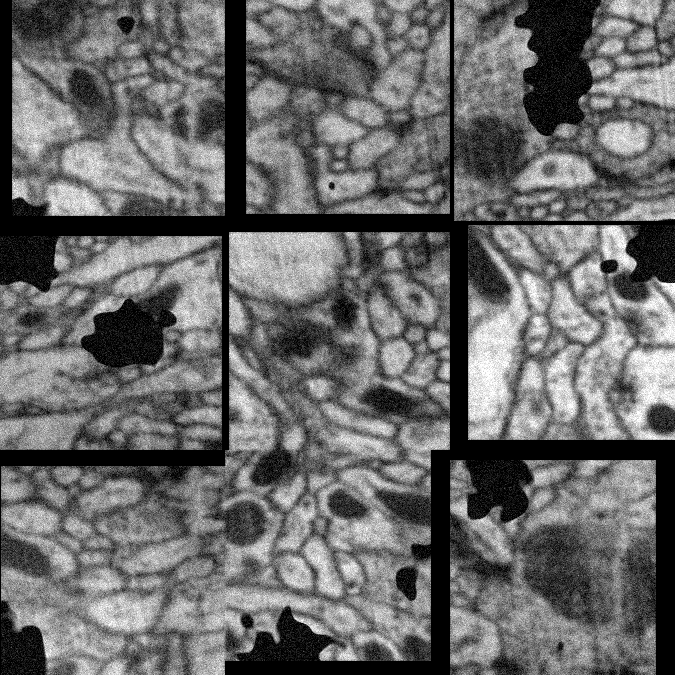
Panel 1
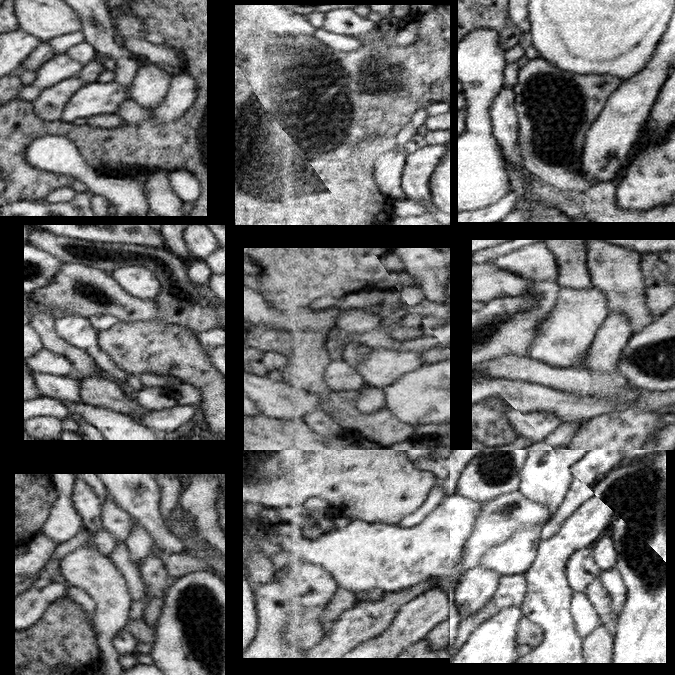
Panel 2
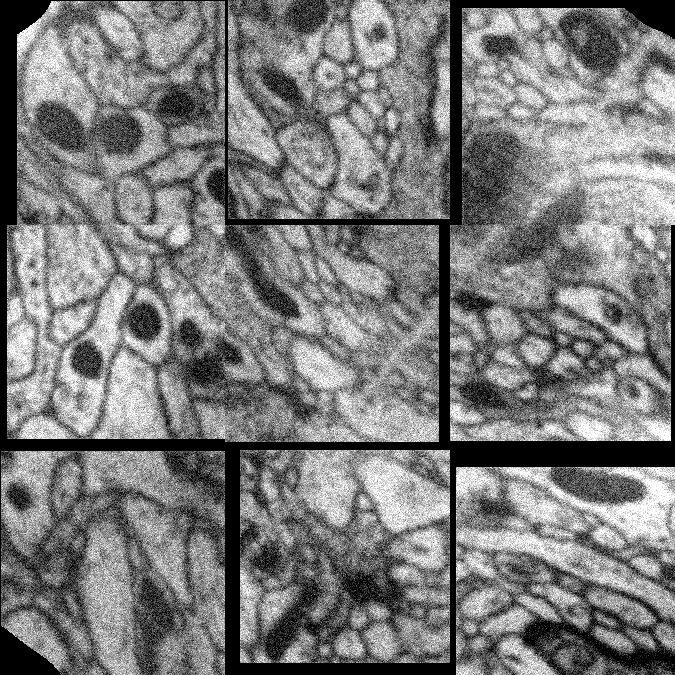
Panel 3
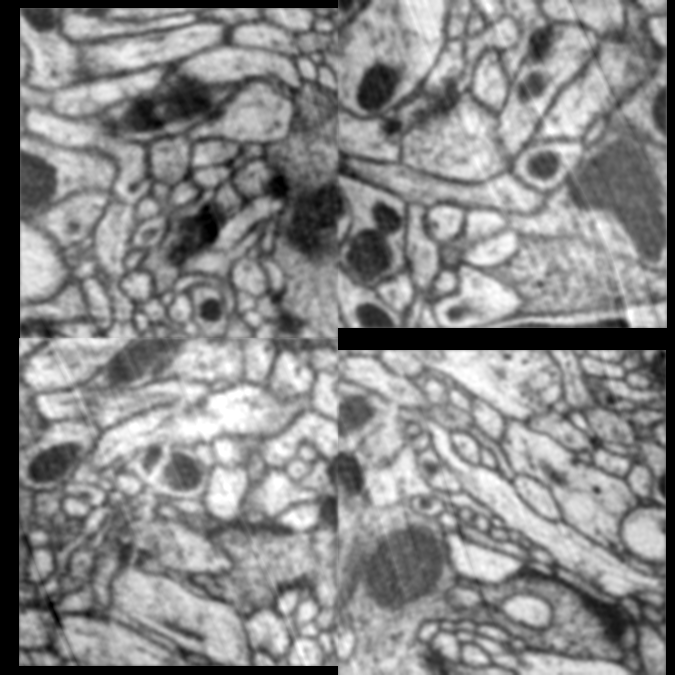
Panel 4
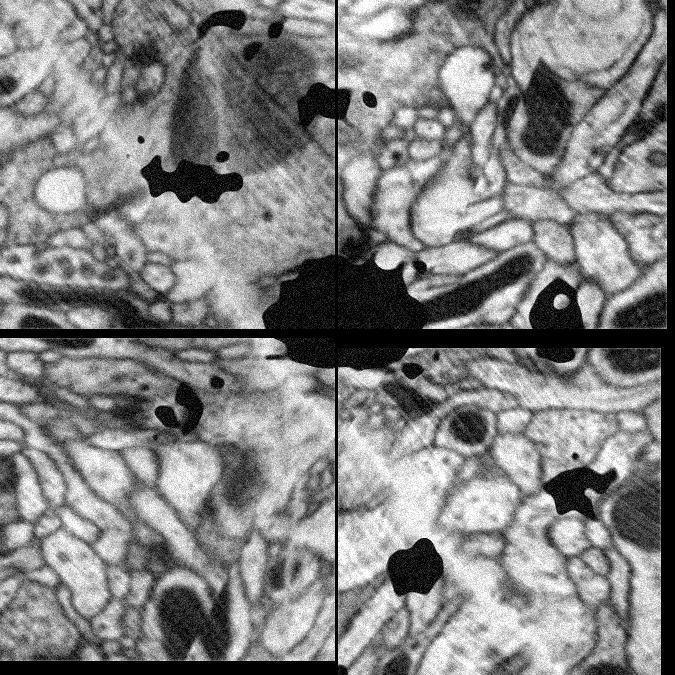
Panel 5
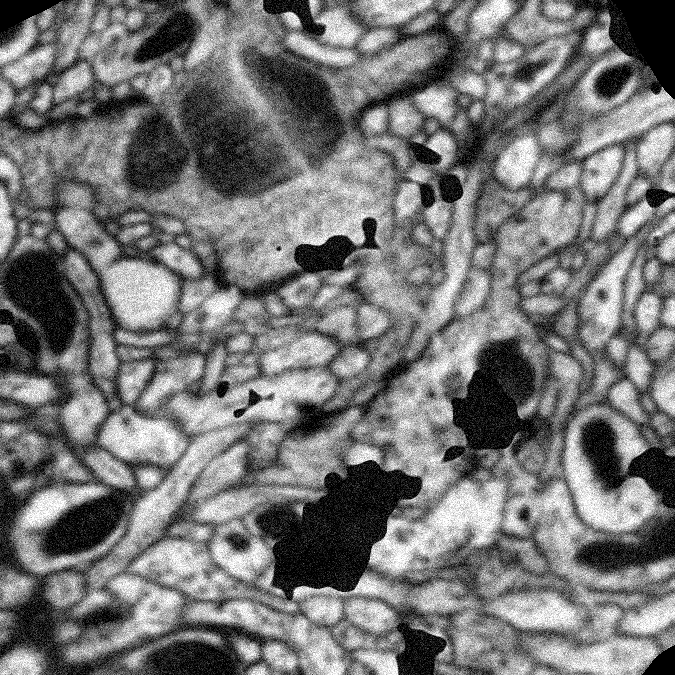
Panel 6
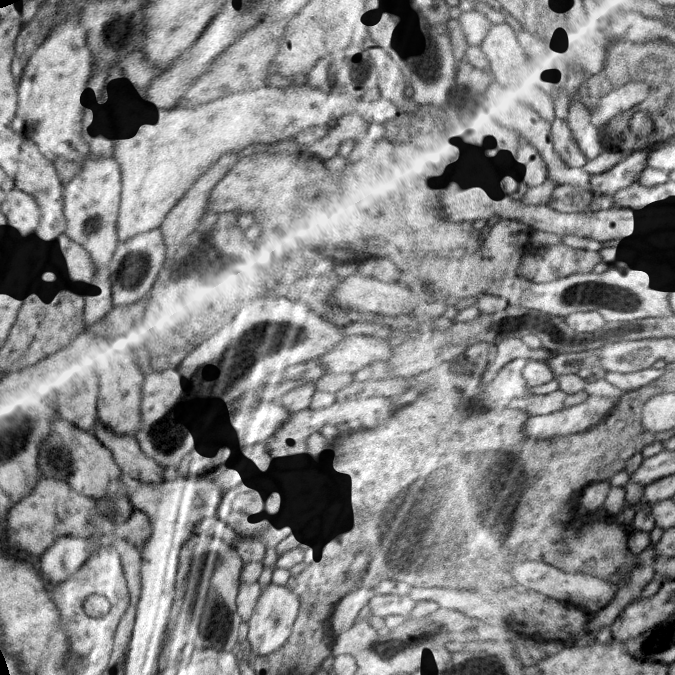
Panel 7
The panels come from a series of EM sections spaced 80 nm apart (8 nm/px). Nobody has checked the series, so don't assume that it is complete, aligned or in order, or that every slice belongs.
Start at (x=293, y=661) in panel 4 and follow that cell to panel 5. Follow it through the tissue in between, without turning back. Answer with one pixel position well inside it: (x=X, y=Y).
(x=52, y=484)

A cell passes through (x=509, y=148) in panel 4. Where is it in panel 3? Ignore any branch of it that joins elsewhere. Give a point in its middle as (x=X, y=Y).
(x=78, y=388)

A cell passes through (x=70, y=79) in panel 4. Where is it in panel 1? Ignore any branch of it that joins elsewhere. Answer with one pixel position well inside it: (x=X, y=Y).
(x=274, y=463)

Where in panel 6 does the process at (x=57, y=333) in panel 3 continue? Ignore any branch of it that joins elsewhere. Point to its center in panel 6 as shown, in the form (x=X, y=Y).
(x=238, y=554)

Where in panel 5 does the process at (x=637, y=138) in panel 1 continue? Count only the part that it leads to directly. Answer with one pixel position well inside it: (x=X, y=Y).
(x=60, y=191)

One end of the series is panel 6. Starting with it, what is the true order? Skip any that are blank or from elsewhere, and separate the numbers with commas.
6, 2, 5, 7, 3, 1, 4

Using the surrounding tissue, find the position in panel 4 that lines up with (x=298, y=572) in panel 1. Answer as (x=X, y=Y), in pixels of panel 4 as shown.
(x=438, y=226)

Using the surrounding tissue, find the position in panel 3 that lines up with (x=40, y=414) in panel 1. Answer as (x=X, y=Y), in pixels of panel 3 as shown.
(x=433, y=481)

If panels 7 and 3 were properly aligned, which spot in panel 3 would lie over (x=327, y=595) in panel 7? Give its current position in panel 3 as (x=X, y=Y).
(x=425, y=72)

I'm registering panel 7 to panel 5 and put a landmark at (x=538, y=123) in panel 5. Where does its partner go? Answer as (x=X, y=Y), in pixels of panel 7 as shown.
(x=206, y=582)

